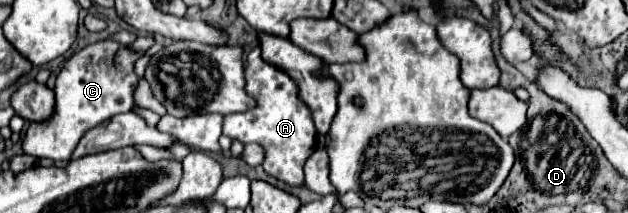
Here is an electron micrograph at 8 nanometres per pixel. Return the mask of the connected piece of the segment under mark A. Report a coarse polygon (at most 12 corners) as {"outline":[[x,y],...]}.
{"outline":[[246,57],[256,107],[224,115],[222,133],[264,149],[264,171],[304,185],[316,149],[296,83]]}

